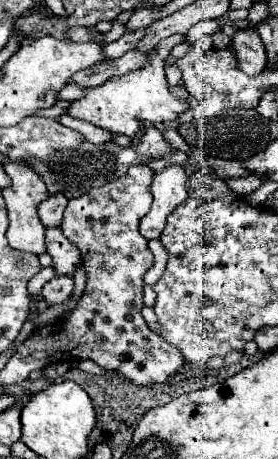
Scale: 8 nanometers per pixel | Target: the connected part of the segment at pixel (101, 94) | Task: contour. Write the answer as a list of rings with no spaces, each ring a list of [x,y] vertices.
[[[172,35],[159,43],[159,51],[155,51],[155,59],[143,67],[143,71],[131,71],[131,75],[123,75],[119,79],[109,79],[105,85],[89,89],[83,99],[77,99],[67,109],[67,115],[75,119],[89,121],[105,131],[119,133],[119,135],[137,135],[143,121],[149,123],[167,123],[175,121],[183,111],[189,109],[189,103],[185,99],[177,99],[165,79],[165,59],[171,54],[174,46],[183,43],[183,35]]]

